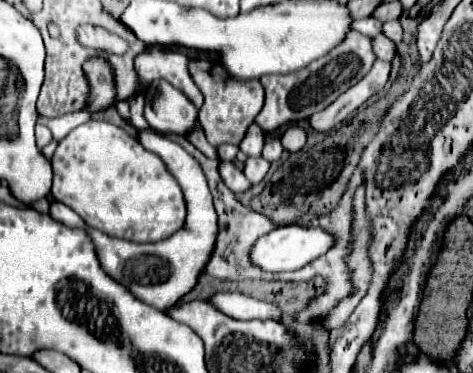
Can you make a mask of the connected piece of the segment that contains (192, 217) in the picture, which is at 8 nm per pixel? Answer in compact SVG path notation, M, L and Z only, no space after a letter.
M139 130L137 138L147 150L155 152L157 156L163 156L163 162L167 164L167 168L171 168L171 174L175 176L175 180L179 180L179 186L183 188L187 200L187 220L185 226L179 232L175 232L175 236L171 236L169 240L159 240L155 244L135 244L135 242L111 238L103 232L95 232L93 228L87 228L71 208L67 208L63 202L57 200L51 202L49 214L67 226L85 228L91 240L95 240L95 250L99 252L99 262L103 264L103 270L111 274L115 280L119 280L125 288L129 288L139 300L159 308L161 312L167 312L197 286L203 268L211 260L217 232L219 232L217 212L201 164L181 144L169 140L167 136L155 130Z

